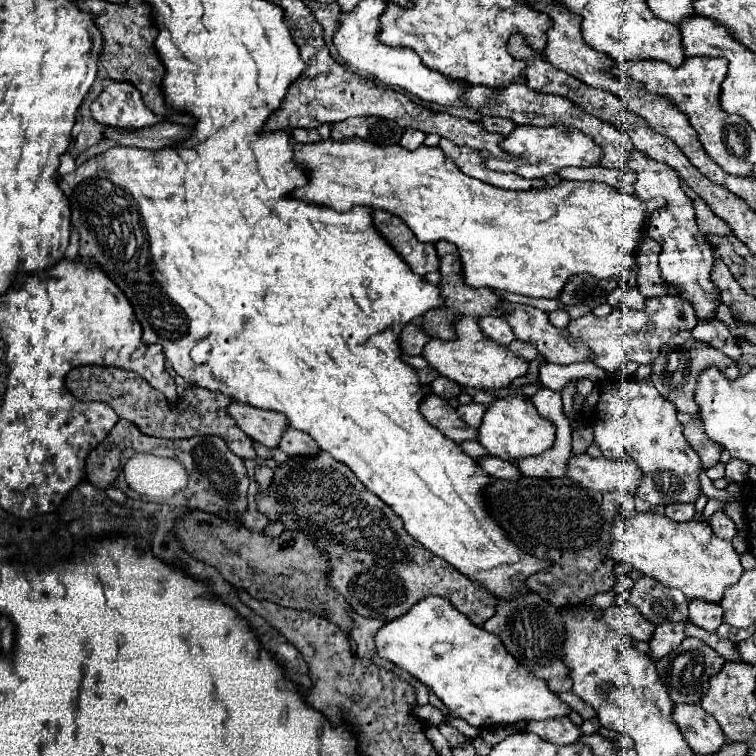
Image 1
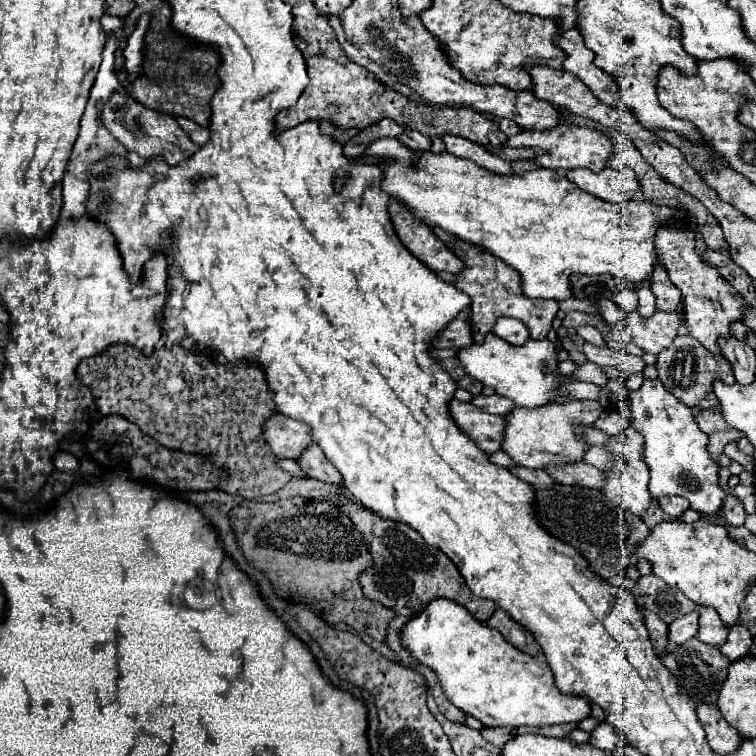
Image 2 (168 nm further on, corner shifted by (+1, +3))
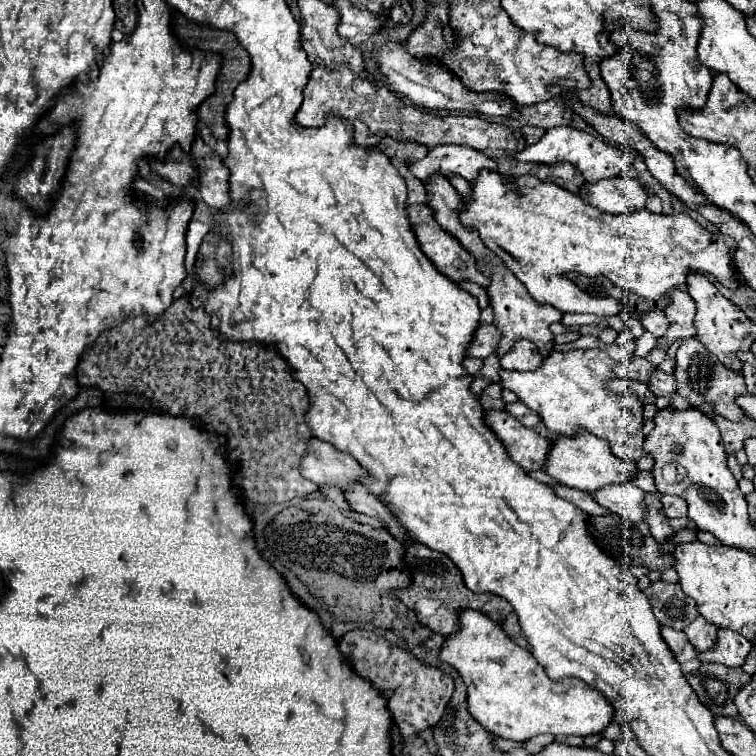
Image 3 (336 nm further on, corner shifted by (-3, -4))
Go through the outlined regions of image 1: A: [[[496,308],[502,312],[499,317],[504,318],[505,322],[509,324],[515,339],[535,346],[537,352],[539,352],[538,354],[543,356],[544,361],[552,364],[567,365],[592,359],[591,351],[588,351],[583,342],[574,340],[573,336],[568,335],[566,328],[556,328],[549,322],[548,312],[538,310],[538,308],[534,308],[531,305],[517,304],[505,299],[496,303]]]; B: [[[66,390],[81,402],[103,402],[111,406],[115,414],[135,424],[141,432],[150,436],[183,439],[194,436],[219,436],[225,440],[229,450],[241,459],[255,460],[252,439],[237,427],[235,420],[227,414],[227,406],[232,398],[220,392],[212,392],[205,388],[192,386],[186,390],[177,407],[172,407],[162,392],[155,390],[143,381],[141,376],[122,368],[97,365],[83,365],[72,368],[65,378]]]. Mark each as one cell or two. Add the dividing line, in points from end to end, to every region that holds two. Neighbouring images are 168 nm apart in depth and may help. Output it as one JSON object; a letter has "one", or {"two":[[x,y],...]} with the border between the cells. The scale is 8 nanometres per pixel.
{"A":"one","B":"one"}

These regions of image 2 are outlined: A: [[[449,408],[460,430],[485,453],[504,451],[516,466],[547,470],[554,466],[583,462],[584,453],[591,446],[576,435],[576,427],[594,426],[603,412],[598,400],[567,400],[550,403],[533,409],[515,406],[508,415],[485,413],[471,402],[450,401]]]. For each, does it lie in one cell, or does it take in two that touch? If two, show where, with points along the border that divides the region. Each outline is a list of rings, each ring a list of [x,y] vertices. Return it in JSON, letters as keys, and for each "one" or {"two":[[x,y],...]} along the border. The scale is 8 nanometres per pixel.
{"A":{"two":[[504,416],[503,419],[506,427],[502,442],[503,450]]}}

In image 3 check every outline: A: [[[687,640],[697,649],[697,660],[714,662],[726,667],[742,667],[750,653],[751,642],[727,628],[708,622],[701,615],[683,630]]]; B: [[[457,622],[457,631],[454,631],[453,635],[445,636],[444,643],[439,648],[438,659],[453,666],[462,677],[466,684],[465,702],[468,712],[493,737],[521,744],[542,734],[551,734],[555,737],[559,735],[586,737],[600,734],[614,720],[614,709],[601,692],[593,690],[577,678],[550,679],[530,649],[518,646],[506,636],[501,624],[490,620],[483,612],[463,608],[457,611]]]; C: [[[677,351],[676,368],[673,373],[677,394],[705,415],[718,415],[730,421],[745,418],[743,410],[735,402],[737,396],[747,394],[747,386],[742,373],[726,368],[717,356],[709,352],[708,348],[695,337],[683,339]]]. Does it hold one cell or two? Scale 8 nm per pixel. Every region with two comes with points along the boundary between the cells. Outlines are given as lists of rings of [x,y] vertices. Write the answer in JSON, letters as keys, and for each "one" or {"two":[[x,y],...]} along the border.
{"A":{"two":[[719,627],[716,630],[716,637],[712,647],[697,652]]},"B":"one","C":"one"}

